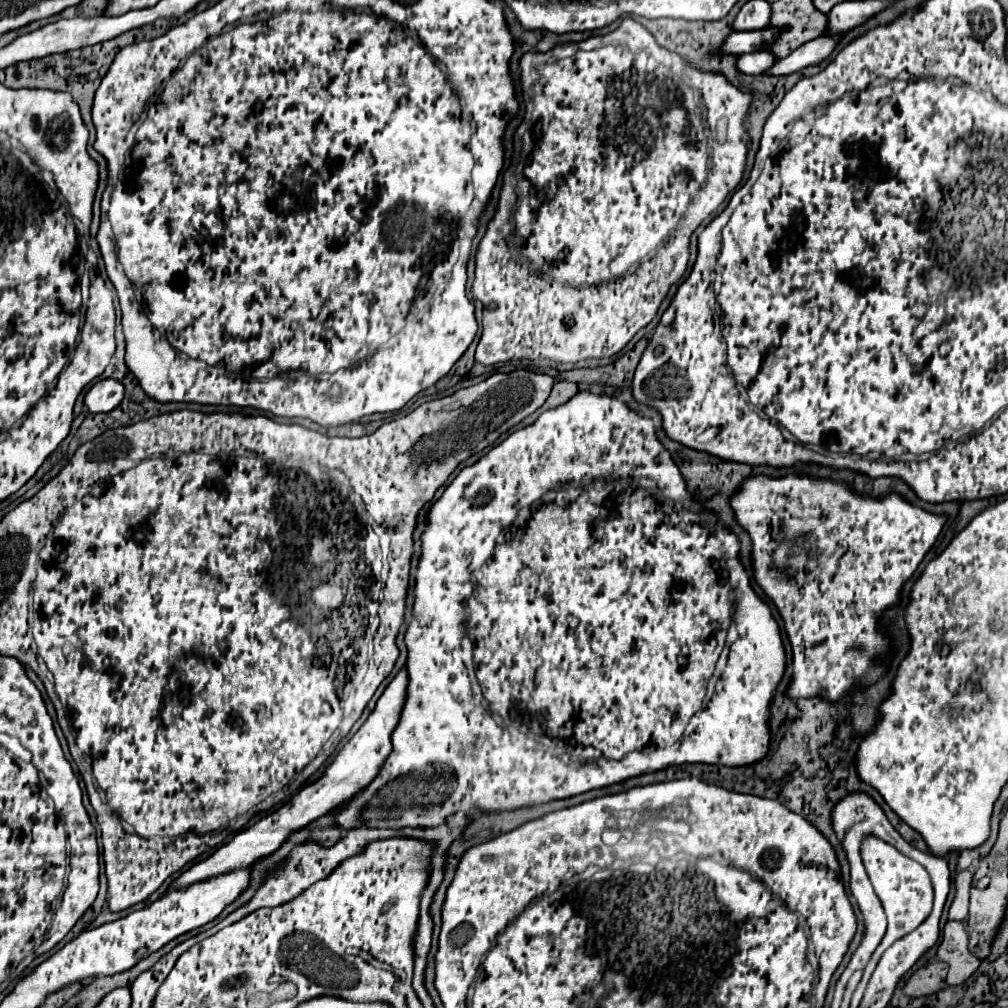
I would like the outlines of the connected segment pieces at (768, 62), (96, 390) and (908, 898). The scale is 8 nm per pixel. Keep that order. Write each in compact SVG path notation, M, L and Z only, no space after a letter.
M762 49L758 53L740 55L738 69L742 73L746 73L746 75L760 75L760 73L766 73L776 61L778 61L778 57L772 57L772 53L768 53L766 49Z
M100 379L86 393L86 409L90 413L108 413L124 399L124 385L118 379Z
M866 835L862 839L860 857L862 857L862 863L866 867L868 879L870 879L878 899L882 901L884 911L886 911L888 929L886 929L886 935L880 941L878 949L872 953L870 961L866 963L862 981L858 983L858 987L854 991L858 1003L860 1003L862 995L864 995L866 983L868 983L868 979L870 979L870 975L872 975L872 971L874 971L878 959L880 959L880 955L892 945L892 941L896 941L896 939L904 937L906 933L910 933L912 929L916 929L928 917L928 913L932 909L932 883L930 883L930 877L928 877L928 873L926 873L926 869L922 865L912 861L910 857L904 857L904 853L900 853L896 847L888 845L886 841L880 841L878 837L872 837L872 835Z

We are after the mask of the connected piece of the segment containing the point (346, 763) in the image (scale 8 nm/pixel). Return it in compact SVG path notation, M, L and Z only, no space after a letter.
M402 667L398 671L398 675L390 681L390 685L384 689L384 693L380 695L380 699L376 703L376 709L370 713L364 727L348 741L348 745L344 745L344 749L338 753L338 757L332 761L332 765L326 769L326 773L318 781L304 787L288 803L284 803L278 811L266 815L264 819L260 819L254 825L248 825L242 831L238 831L232 839L228 839L222 847L218 847L204 861L194 863L190 869L186 869L178 879L174 879L168 885L166 893L176 891L176 889L184 889L184 887L200 883L200 881L206 881L212 875L224 875L224 873L232 873L232 871L238 871L238 869L246 869L258 857L274 853L288 839L288 835L292 831L302 829L310 821L322 817L324 813L328 813L330 809L334 809L336 805L340 805L342 801L352 797L358 789L366 787L372 781L372 777L376 777L378 769L382 769L388 755L392 753L392 733L394 733L394 729L400 721L402 705L406 701L406 693L408 693L406 689L408 689L408 671L406 671L406 667Z

